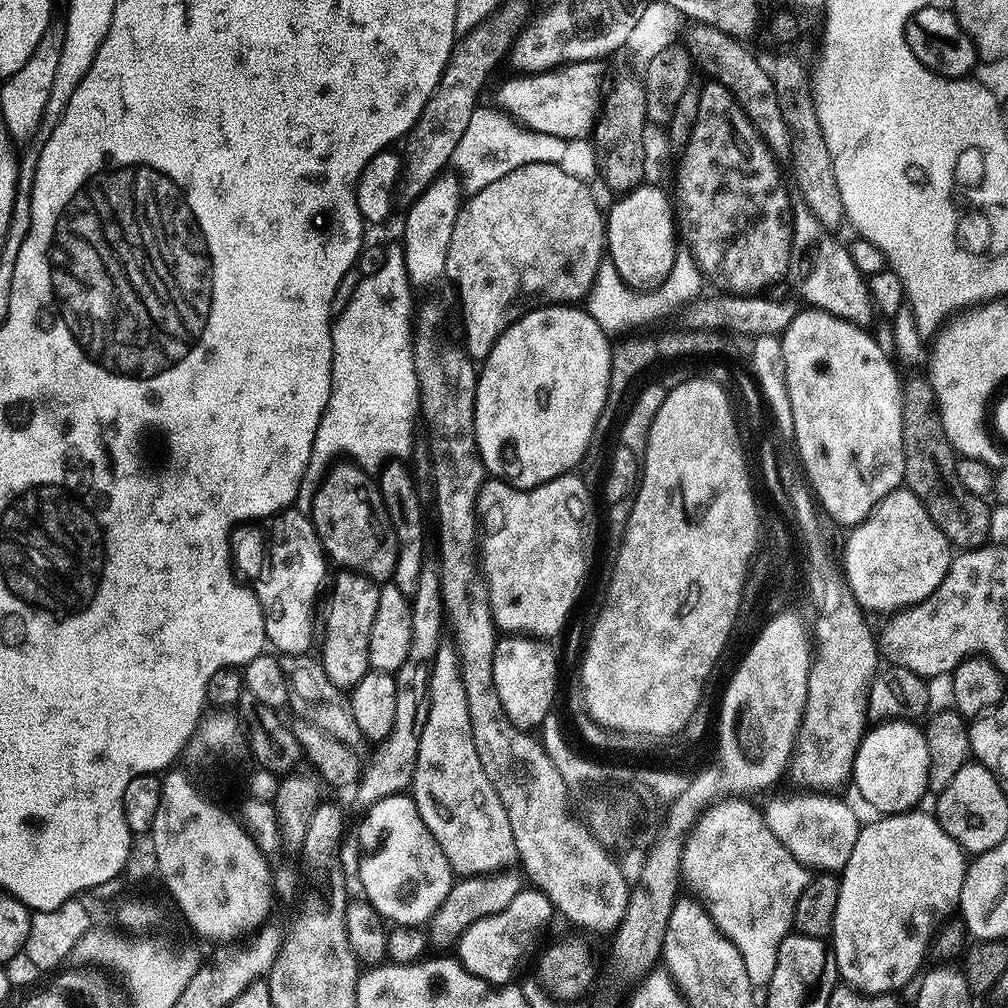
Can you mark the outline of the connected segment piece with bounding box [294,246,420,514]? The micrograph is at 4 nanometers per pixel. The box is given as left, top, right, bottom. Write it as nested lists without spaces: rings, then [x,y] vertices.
[[[389,247],[384,258],[382,270],[378,270],[378,274],[370,274],[369,276],[363,277],[363,280],[356,288],[356,293],[349,298],[348,304],[345,304],[344,307],[339,309],[332,326],[332,389],[330,390],[330,398],[328,399],[326,410],[318,422],[318,434],[314,434],[314,446],[310,450],[310,462],[306,462],[306,474],[302,474],[302,482],[296,495],[296,503],[294,506],[299,512],[305,514],[311,513],[312,499],[318,490],[318,486],[323,482],[324,476],[329,468],[341,458],[347,458],[351,463],[359,464],[365,470],[379,470],[389,462],[404,462],[409,459],[407,456],[411,454],[412,443],[416,440],[416,420],[418,424],[418,417],[420,416],[420,387],[418,386],[418,374],[414,370],[414,354],[412,353],[412,338],[414,335],[412,291],[414,291],[414,285],[408,279],[403,247]]]

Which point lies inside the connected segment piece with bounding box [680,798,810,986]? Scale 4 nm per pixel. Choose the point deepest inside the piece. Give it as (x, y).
(748, 882)

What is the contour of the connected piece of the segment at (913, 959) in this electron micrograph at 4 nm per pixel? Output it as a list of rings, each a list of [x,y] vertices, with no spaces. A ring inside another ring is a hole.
[[[920,811],[884,814],[873,824],[865,823],[858,834],[858,842],[854,842],[850,862],[846,862],[838,876],[840,893],[838,910],[834,910],[830,951],[836,957],[839,979],[867,996],[892,994],[897,991],[895,988],[906,987],[912,979],[913,983],[925,967],[924,956],[926,960],[938,926],[960,907],[966,853],[946,830],[942,830],[935,815],[928,813],[927,816]]]

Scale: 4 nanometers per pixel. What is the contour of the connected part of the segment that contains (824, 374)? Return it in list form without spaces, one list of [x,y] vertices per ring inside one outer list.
[[[808,306],[803,310],[797,311],[796,316],[790,322],[788,329],[780,336],[782,362],[786,362],[786,390],[789,392],[790,405],[794,412],[794,428],[796,434],[794,443],[799,452],[800,464],[804,468],[804,473],[811,485],[811,491],[814,493],[815,499],[822,507],[823,513],[833,525],[834,523],[848,524],[847,526],[861,524],[878,506],[878,502],[882,502],[882,498],[886,498],[886,494],[890,494],[894,489],[899,488],[904,484],[904,389],[902,387],[902,379],[900,380],[899,374],[896,373],[897,365],[894,363],[893,357],[889,355],[886,348],[886,353],[884,353],[883,346],[871,336],[872,334],[871,331],[859,328],[856,324],[846,322],[834,314],[823,312],[820,308]]]

